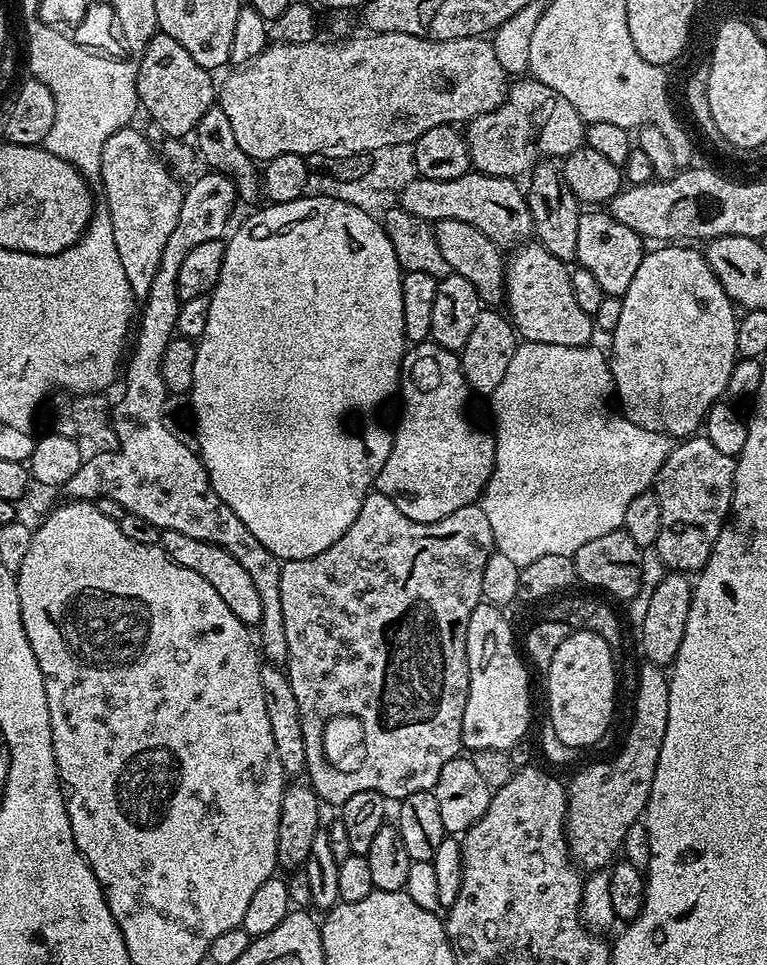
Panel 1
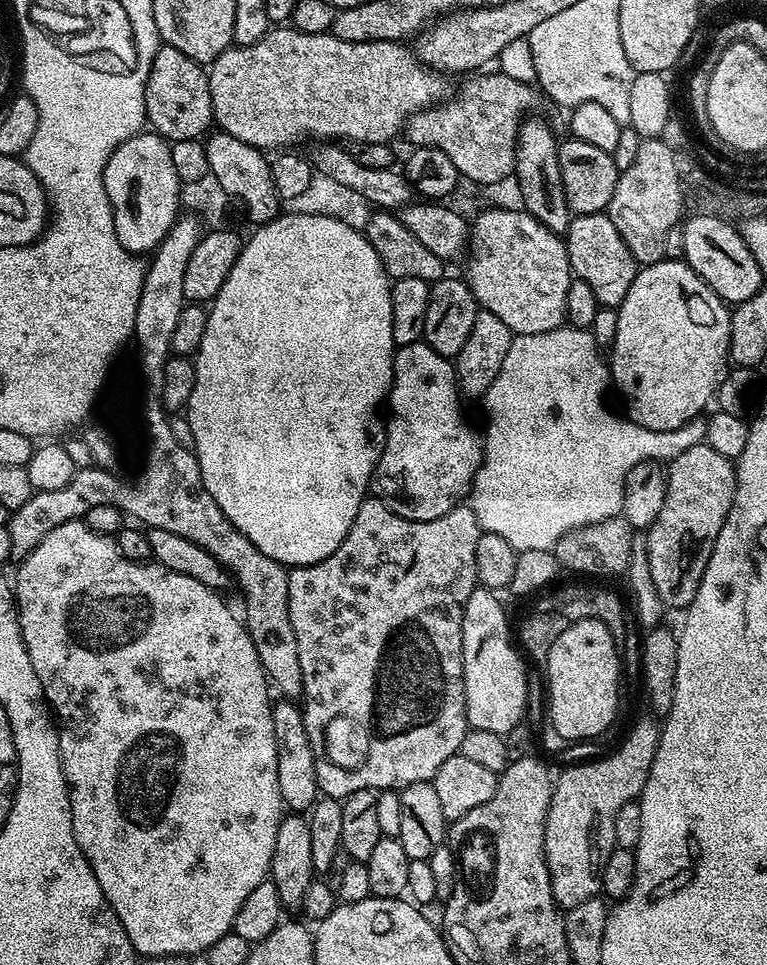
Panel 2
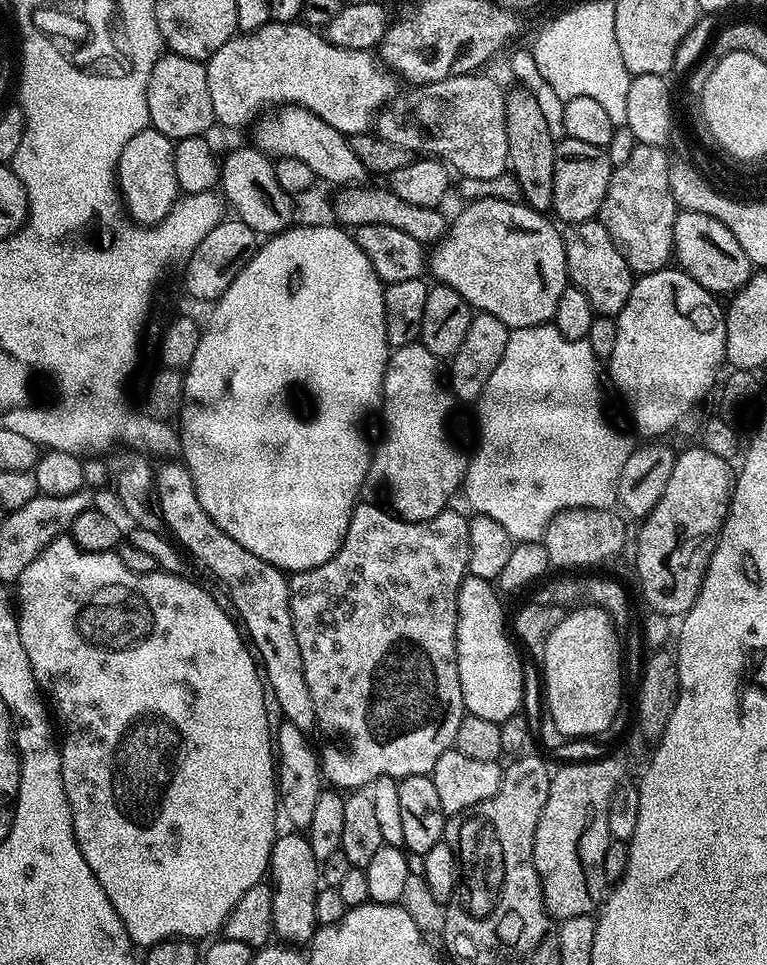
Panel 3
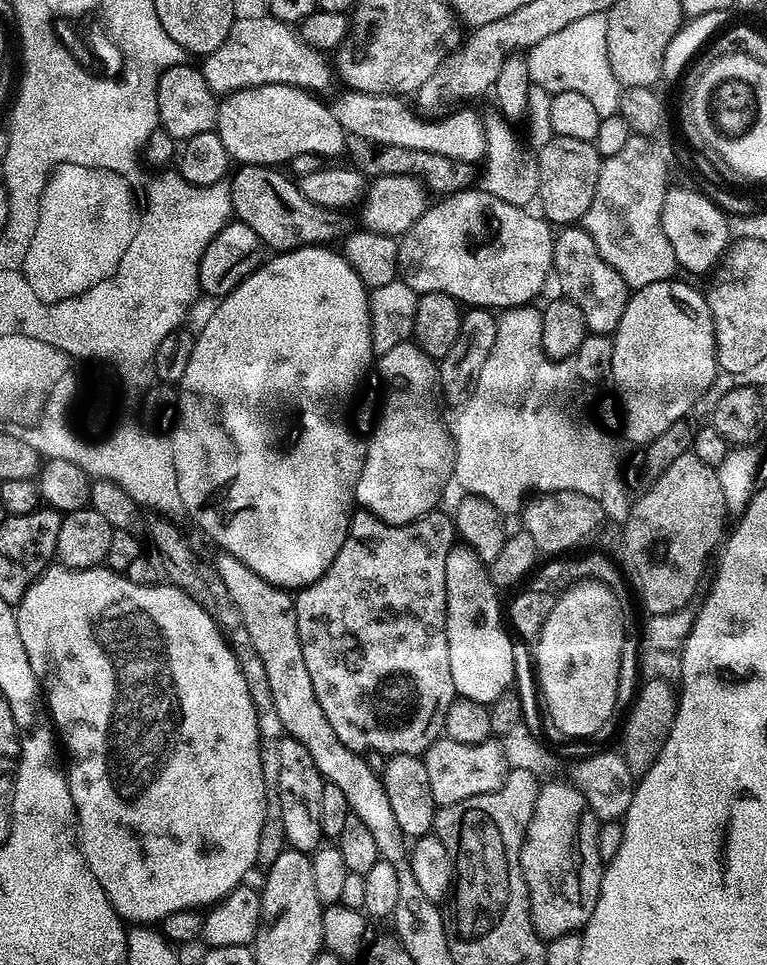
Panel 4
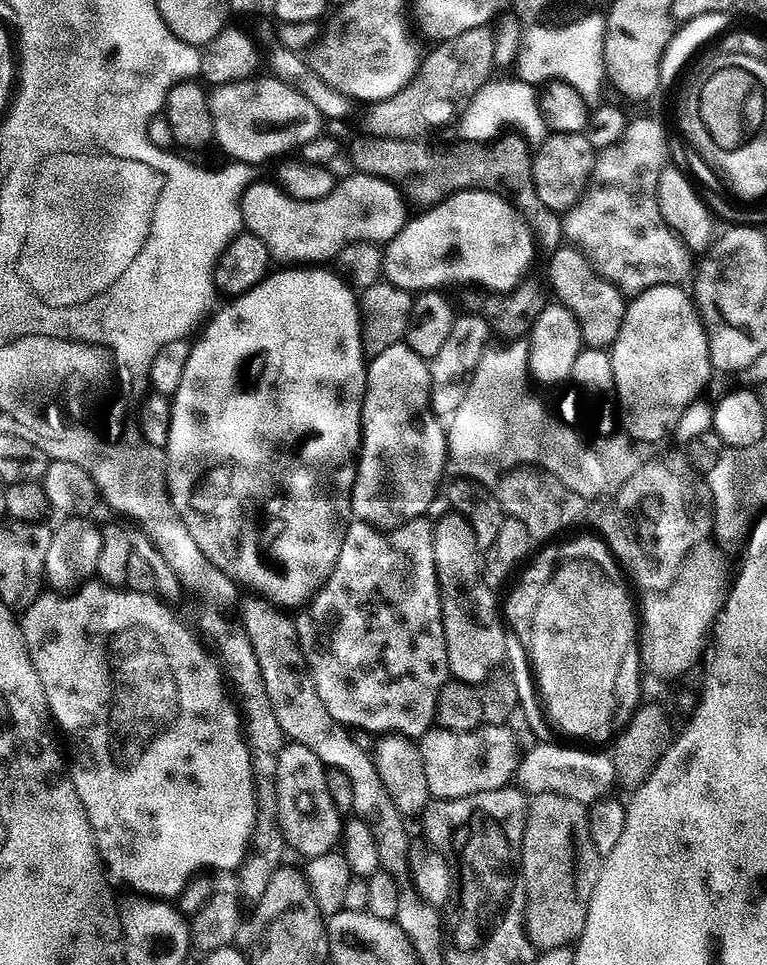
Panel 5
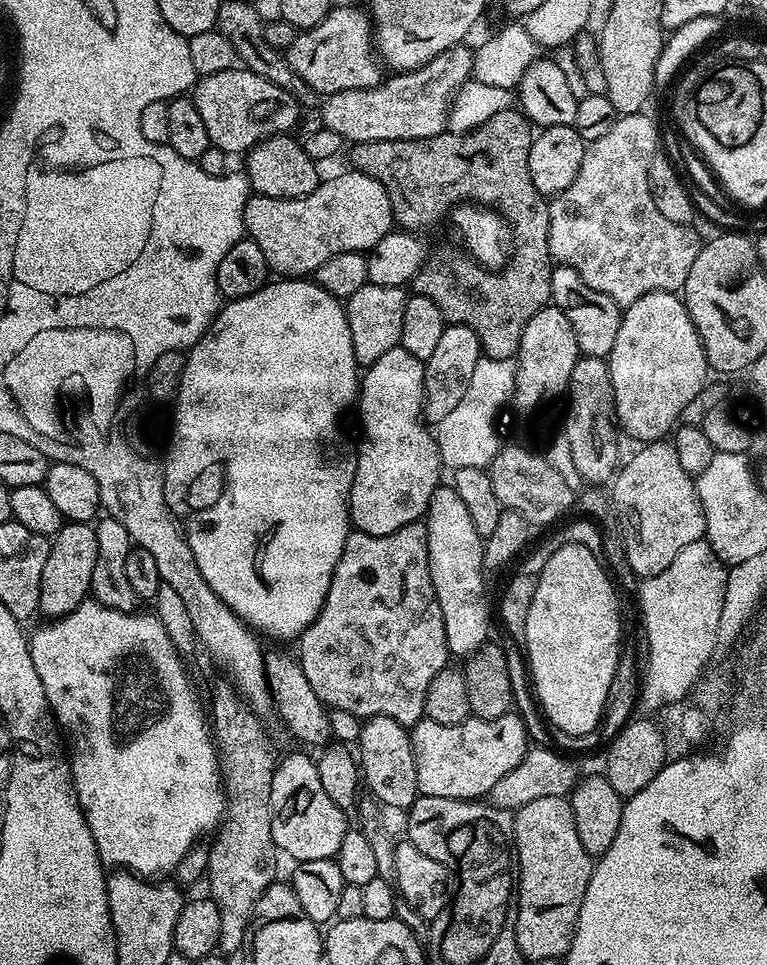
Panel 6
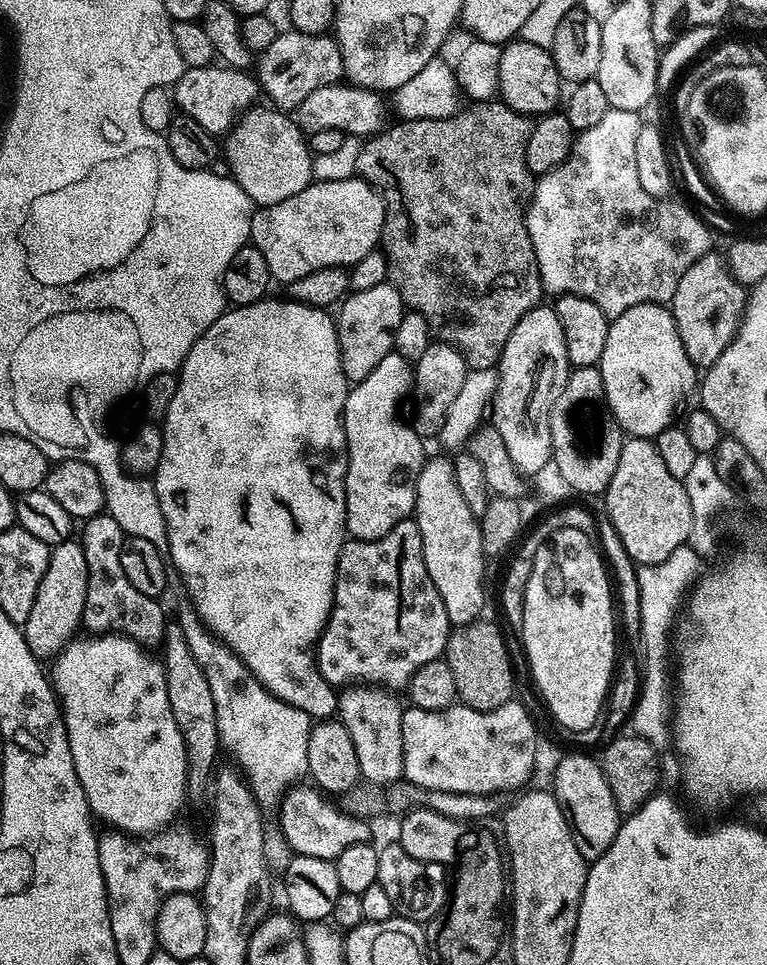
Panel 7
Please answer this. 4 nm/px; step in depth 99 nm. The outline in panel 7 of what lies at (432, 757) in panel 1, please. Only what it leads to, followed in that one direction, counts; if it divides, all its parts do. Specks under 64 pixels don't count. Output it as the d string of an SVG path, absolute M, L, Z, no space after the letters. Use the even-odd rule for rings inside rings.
M409 518L398 522L390 534L386 534L377 540L354 540L345 539L342 550L338 554L336 563L336 589L334 590L334 600L332 602L332 612L328 616L328 624L324 628L320 641L316 643L314 649L316 654L316 669L322 674L322 678L333 686L375 686L380 690L396 690L392 688L407 689L412 681L412 675L428 662L434 662L445 655L448 638L450 635L450 625L446 606L442 606L442 598L430 578L430 570L426 570L426 558L422 554L422 534L418 530L415 519Z

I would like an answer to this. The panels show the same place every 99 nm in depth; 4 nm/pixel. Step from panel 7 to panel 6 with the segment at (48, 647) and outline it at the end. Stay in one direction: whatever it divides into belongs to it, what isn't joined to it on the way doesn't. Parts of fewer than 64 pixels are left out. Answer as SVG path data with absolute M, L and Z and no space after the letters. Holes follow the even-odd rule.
M64 523L48 545L46 567L42 570L40 612L48 618L70 614L82 601L89 599L92 591L94 562L98 558L98 538L91 523Z

